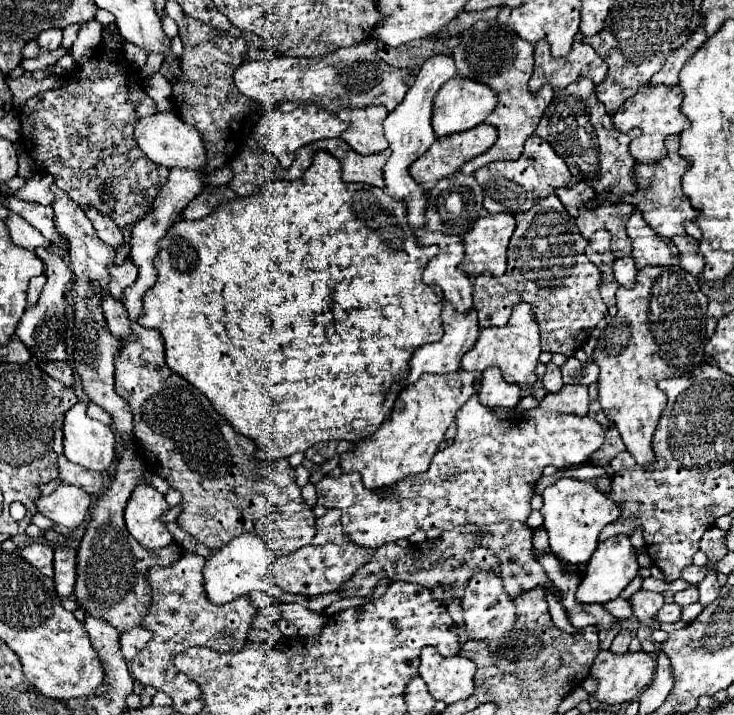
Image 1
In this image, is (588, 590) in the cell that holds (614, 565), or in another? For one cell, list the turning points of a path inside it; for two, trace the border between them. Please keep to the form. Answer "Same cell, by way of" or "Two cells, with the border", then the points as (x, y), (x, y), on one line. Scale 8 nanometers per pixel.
Same cell, by way of (599, 578)

